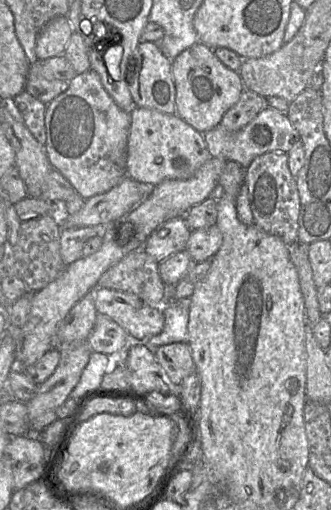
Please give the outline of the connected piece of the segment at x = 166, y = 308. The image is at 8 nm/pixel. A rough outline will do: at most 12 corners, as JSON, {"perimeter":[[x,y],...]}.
{"perimeter":[[190,298],[164,302],[164,328],[153,350],[187,341]]}

